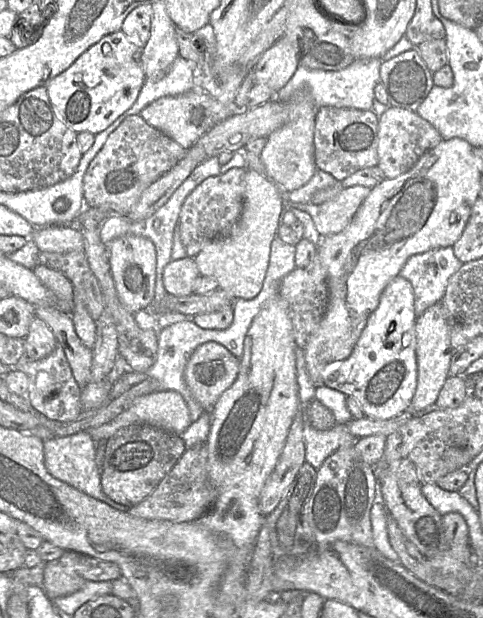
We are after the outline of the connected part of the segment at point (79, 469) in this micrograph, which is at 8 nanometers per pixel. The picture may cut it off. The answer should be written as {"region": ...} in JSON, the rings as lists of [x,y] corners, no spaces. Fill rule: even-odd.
{"region":[[[86,431],[65,437],[53,437],[44,442],[45,466],[53,477],[73,486],[93,499],[126,512],[131,507],[113,501],[102,490],[100,469],[95,463],[95,456],[96,442]]]}

